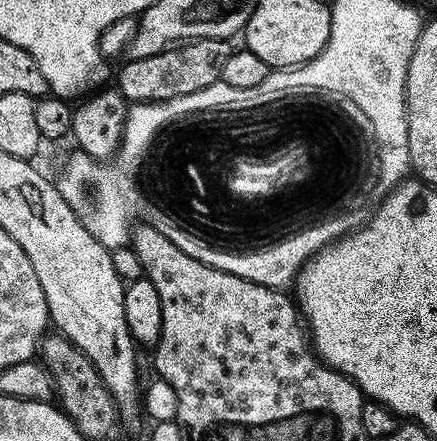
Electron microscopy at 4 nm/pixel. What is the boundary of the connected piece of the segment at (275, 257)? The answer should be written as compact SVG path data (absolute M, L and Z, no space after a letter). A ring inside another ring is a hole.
M276 68L269 71L266 79L254 88L240 88L240 98L224 98L224 102L216 102L212 105L212 85L199 89L198 92L187 93L186 96L172 97L162 102L133 103L128 110L130 121L127 127L126 139L120 145L116 153L118 170L114 168L102 168L101 163L91 155L81 150L75 151L75 155L67 162L62 179L57 179L59 194L72 211L80 218L80 223L100 244L108 250L125 247L130 240L132 225L143 223L166 236L171 243L177 244L188 256L193 256L203 263L211 266L217 265L220 258L226 258L230 262L236 262L234 273L242 279L252 283L262 284L272 289L289 287L299 275L301 267L308 262L318 251L329 243L337 240L345 234L353 233L361 228L371 217L375 206L380 205L387 198L390 191L400 181L396 178L394 170L377 166L378 156L376 152L364 152L364 130L362 128L346 128L346 117L339 112L328 112L326 108L319 108L319 104L325 104L325 97L312 96L312 89L300 78L292 82L292 73L288 68ZM144 164L144 192L137 181ZM88 186L96 188L97 204L88 200Z

